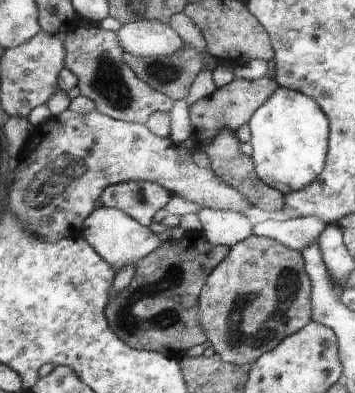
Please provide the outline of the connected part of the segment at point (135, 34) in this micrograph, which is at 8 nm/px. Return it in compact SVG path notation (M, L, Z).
M155 19L125 23L115 34L126 53L139 57L176 55L186 46L173 28Z

